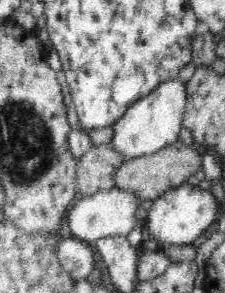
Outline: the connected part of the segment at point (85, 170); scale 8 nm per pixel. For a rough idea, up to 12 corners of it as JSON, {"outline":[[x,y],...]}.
{"outline":[[114,144],[93,145],[76,164],[76,192],[114,186],[124,159]]}

